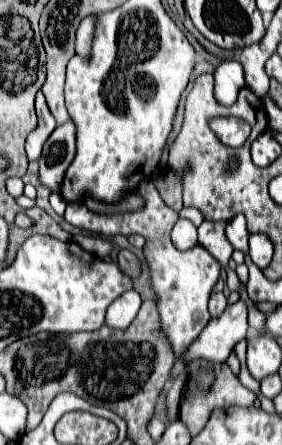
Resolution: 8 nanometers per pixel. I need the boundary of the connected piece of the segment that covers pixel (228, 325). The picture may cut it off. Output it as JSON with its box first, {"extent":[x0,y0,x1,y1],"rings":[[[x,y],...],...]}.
{"extent":[180,299,248,363],"rings":[[[240,299],[232,303],[220,317],[204,327],[198,339],[180,355],[184,363],[196,359],[208,359],[214,363],[226,363],[234,345],[248,333],[248,305]]]}

